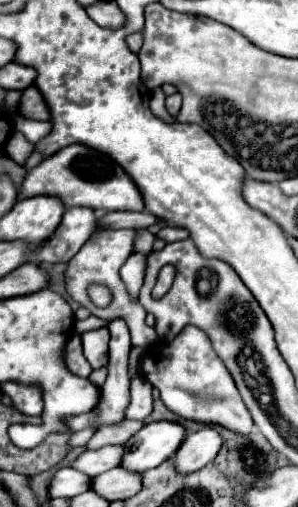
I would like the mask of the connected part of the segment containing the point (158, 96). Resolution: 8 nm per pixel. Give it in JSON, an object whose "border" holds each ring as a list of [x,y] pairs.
{"border":[[[160,87],[158,89],[154,89],[151,94],[150,99],[150,109],[152,109],[152,113],[156,115],[156,117],[160,117],[162,121],[166,121],[166,123],[174,123],[175,117],[170,117],[168,113],[166,113],[166,109],[164,109],[164,100],[166,95]]]}

